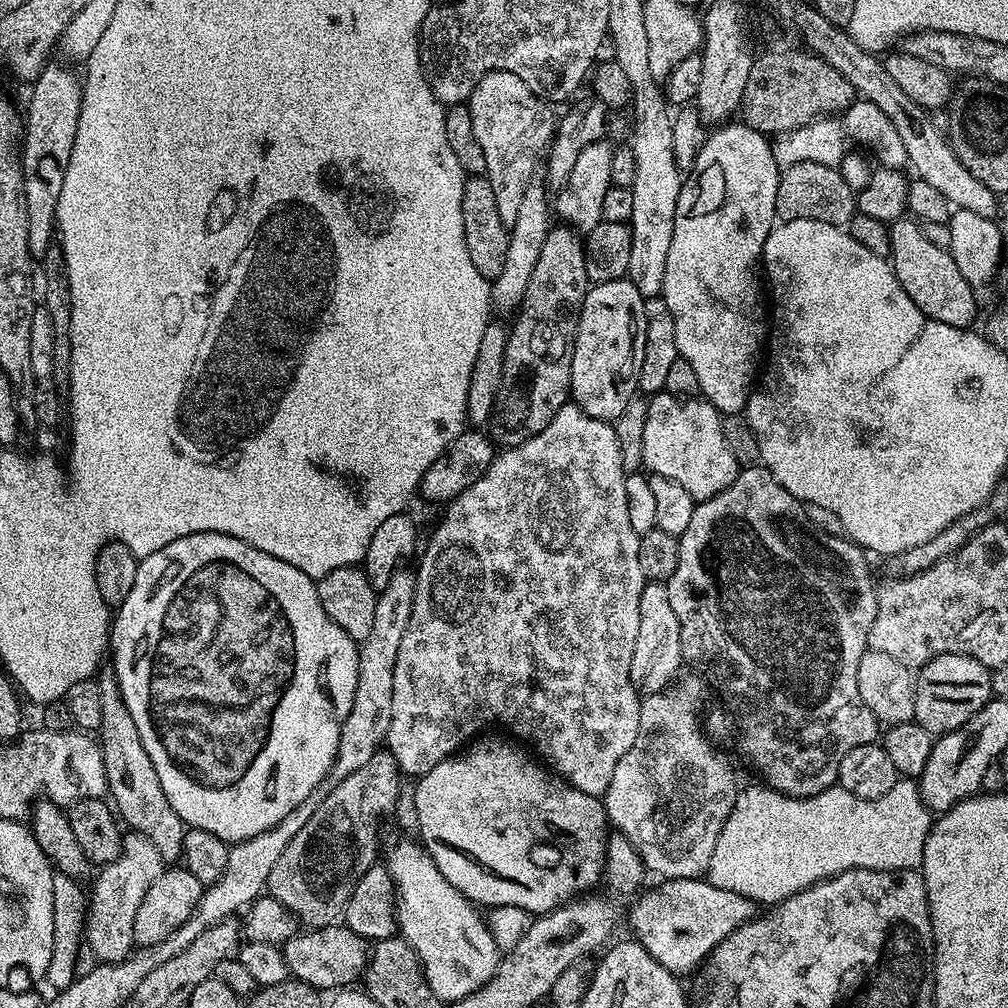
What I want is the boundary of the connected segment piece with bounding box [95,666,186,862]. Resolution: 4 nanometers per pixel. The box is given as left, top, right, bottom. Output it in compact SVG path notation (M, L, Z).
M110 666L101 667L95 682L102 698L98 743L102 762L106 766L107 795L114 805L114 811L125 825L129 824L127 827L131 831L148 836L154 844L154 850L158 850L164 861L179 861L184 854L186 825L182 818L178 818L178 814L174 814L174 806L166 802L162 782L158 782L158 773L154 771L154 762L150 762L150 754L146 754L146 746L142 746L142 738L138 734L138 725L134 723L134 718L122 698L115 670Z

